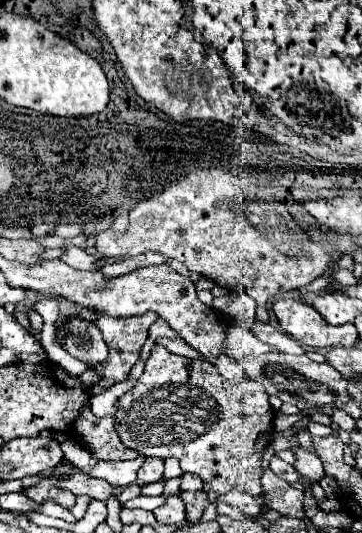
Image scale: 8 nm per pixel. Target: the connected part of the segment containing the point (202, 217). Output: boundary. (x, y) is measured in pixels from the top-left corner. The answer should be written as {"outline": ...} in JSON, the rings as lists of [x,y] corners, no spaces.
{"outline":[[[197,169],[189,173],[179,183],[167,187],[153,199],[139,203],[129,213],[129,229],[127,233],[113,233],[111,229],[97,235],[97,249],[105,257],[135,257],[145,251],[159,251],[171,259],[181,261],[189,271],[195,271],[219,287],[229,291],[243,291],[257,303],[257,321],[269,323],[269,303],[283,295],[285,291],[293,291],[309,285],[317,277],[321,277],[331,259],[321,243],[313,243],[297,221],[289,215],[285,203],[265,203],[265,201],[249,201],[239,197],[239,177],[229,175],[221,169]]]}

